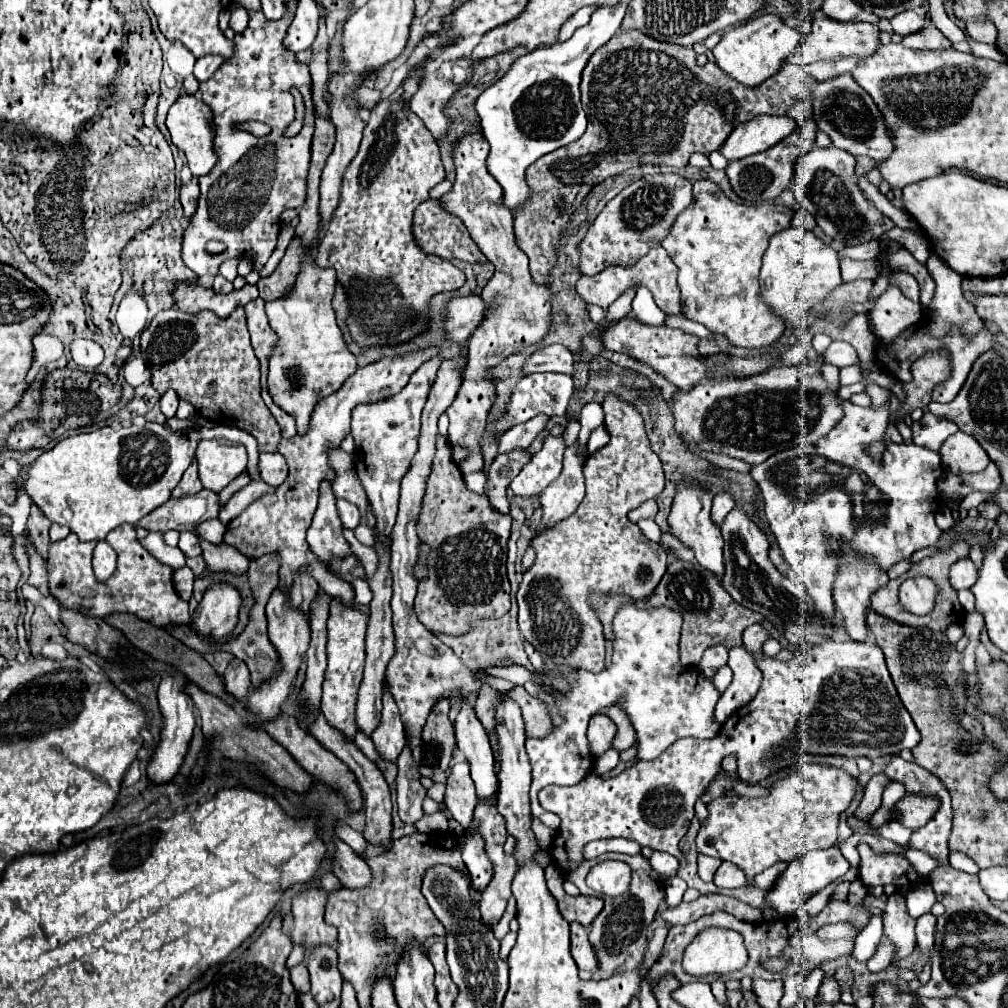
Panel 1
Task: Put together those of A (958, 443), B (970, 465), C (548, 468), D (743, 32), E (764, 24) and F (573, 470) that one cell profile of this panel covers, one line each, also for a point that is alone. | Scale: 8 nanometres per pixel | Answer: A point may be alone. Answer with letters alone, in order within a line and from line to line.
A B
C
D E
F

